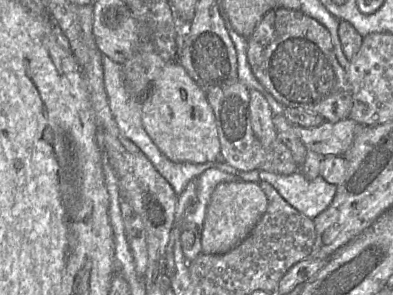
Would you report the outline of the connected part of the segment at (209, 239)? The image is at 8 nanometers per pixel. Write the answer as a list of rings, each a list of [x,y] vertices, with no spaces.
[[[221,183],[213,191],[203,225],[201,247],[204,254],[224,254],[241,243],[266,211],[267,196],[258,183]]]

